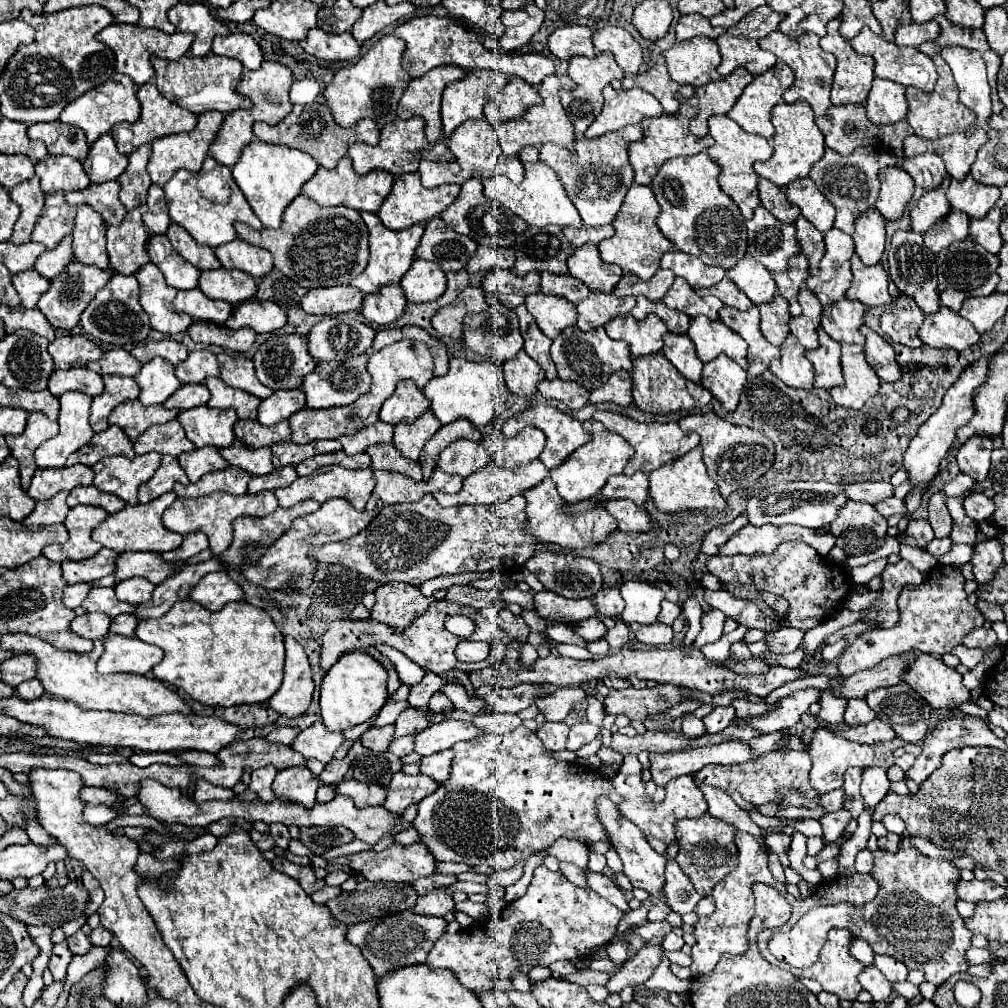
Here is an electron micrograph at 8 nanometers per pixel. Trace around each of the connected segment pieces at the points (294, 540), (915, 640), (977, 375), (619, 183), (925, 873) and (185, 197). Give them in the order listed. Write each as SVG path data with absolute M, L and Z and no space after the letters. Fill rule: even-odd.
M343 498L327 500L325 504L321 504L321 508L315 514L297 518L291 524L291 530L287 530L287 534L283 534L283 538L279 538L279 542L275 542L275 546L271 546L271 550L267 550L267 554L263 554L261 562L257 562L255 566L247 566L241 572L251 584L261 586L265 590L307 592L313 582L313 574L317 572L317 566L319 566L319 562L315 558L311 558L311 548L325 546L331 542L343 542L343 540L359 534L361 530L365 530L369 526L369 522L379 514L381 508L383 508L383 504L379 502L379 506L373 512L367 512L367 510L357 512Z
M936 566L927 576L927 582L921 586L903 586L897 606L899 606L899 622L889 630L871 630L859 636L853 644L843 650L839 658L839 682L853 676L855 672L869 670L877 666L881 660L909 652L929 652L929 654L951 654L955 646L963 642L963 638L975 628L983 626L983 614L969 604L969 598L963 590L965 576L957 566Z
M981 358L977 362L973 362L971 366L967 366L967 370L963 370L963 374L959 376L959 380L947 390L941 408L929 416L927 422L923 422L915 434L915 438L911 440L907 452L903 454L903 466L909 470L909 478L913 482L913 486L919 484L927 484L933 480L933 476L939 470L939 462L941 458L949 452L955 436L955 430L965 426L973 416L975 416L975 392L977 388L987 380L989 374L989 360L991 358Z
M641 124L635 126L625 126L623 130L605 134L603 138L587 140L581 138L575 146L577 154L571 154L569 150L555 146L555 144L545 144L541 146L541 160L551 166L561 182L565 184L565 190L573 204L577 206L585 226L605 226L611 224L615 214L619 212L623 198L633 184L633 168L629 164L629 144L635 140L643 140L643 130Z
M901 836L899 852L887 854L883 850L873 852L875 878L879 878L879 894L873 902L863 908L851 904L835 904L813 910L801 916L789 932L775 932L767 944L769 952L795 968L807 968L819 958L819 950L825 936L833 928L851 928L855 938L865 938L875 954L889 954L901 960L909 970L921 970L927 982L941 986L953 974L965 972L965 950L971 946L971 932L963 926L955 902L955 884L959 882L959 868L951 862L935 860L919 854L911 844L909 836Z
M211 156L205 158L203 168L197 174L191 174L187 170L177 170L173 174L173 178L163 186L163 190L165 190L171 222L185 228L195 238L195 242L199 242L203 246L217 248L217 246L223 246L223 244L235 240L237 238L235 222L245 222L253 230L263 228L263 224L255 216L255 212L251 210L249 202L245 200L243 192L235 184L231 170L223 164L219 164ZM197 184L201 184L201 186L197 186Z

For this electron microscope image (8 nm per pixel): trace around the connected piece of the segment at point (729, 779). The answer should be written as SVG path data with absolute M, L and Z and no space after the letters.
M765 754L763 760L759 762L745 762L735 766L709 766L695 772L693 778L697 784L709 784L725 790L727 794L737 790L743 796L743 800L755 806L761 806L767 802L781 804L785 792L791 788L797 788L805 798L805 808L813 810L813 808L819 808L821 804L819 804L819 794L809 784L809 770L811 770L809 754L787 754L787 758L779 758L779 754Z

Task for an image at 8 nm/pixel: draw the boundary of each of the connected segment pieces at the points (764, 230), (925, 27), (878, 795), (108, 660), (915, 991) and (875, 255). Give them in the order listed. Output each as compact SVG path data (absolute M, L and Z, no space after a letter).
M763 206L755 216L745 222L747 226L747 252L767 266L771 272L785 272L789 260L801 252L793 224L783 224Z
M935 20L931 22L925 22L925 24L907 24L907 26L901 26L895 34L895 44L897 46L913 46L917 48L919 44L923 42L933 42L939 38L939 24Z
M865 768L863 770L863 782L861 782L861 796L869 808L875 808L883 796L889 792L889 780L885 768Z
M109 636L103 642L105 650L97 662L97 670L101 674L115 672L131 672L131 674L147 674L155 664L161 662L163 650L159 646L147 644L137 636Z
M903 982L903 984L899 984L899 986L893 986L893 990L895 990L899 996L907 998L907 1000L913 1000L913 998L919 996L919 988L917 988L917 986L911 986L911 984L907 984L907 982Z
M871 208L855 220L855 252L867 266L879 264L885 250L885 220Z

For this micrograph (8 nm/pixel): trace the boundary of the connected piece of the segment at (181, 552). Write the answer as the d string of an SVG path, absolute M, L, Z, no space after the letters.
M187 534L179 548L164 552L161 556L167 562L172 560L179 562L179 560L189 560L191 556L195 556L195 554L207 550L207 548L209 548L209 542L207 542L205 534Z

